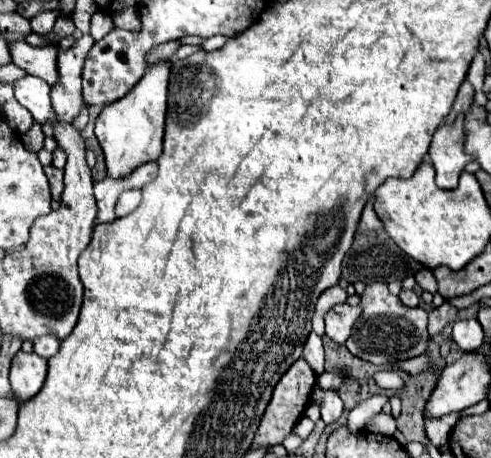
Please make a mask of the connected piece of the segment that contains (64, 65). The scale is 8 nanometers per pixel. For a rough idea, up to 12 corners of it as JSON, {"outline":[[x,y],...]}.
{"outline":[[93,38],[59,50],[61,82],[51,88],[55,120],[69,124],[83,108],[81,70]]}

